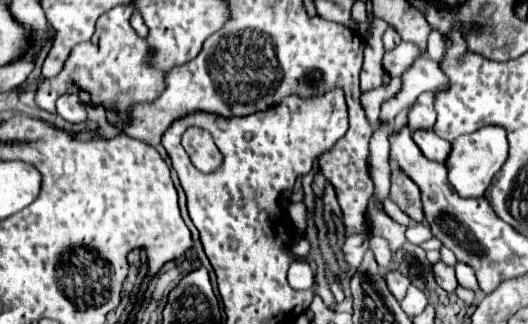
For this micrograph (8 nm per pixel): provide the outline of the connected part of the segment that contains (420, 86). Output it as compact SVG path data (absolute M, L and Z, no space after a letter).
M427 56L417 58L415 64L401 78L403 78L401 92L395 98L383 102L383 106L381 106L381 118L383 120L393 122L393 118L403 108L411 106L421 92L437 94L437 92L449 88L449 78L441 70L441 66Z

